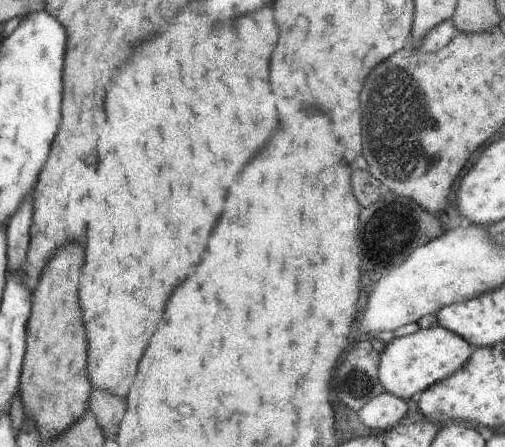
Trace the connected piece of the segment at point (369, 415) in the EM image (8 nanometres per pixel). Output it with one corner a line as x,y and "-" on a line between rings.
388,392
375,395
371,401
358,412
359,420
369,429
385,429
386,431
398,425
407,415
407,401
395,397

